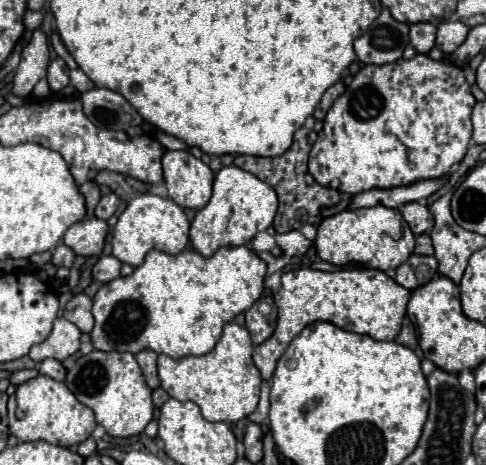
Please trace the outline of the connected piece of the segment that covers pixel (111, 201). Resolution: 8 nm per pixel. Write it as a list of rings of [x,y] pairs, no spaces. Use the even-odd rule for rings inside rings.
[[[111,192],[111,194],[107,194],[99,200],[99,204],[95,208],[95,216],[101,218],[101,220],[109,220],[115,214],[117,206],[119,206],[119,198],[117,198],[117,194]]]

